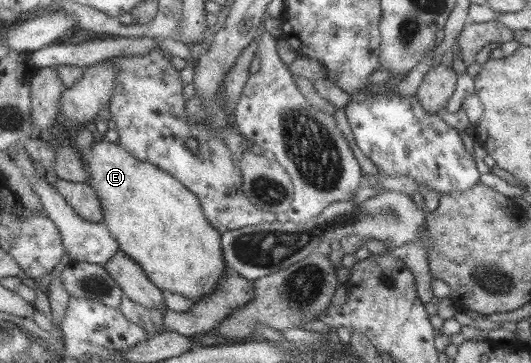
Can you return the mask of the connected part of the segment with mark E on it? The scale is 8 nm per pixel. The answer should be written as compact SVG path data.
M96 137L86 148L76 144L72 148L77 149L83 161L83 167L87 169L87 184L93 187L99 199L99 207L103 212L101 221L109 234L119 243L119 250L105 264L102 264L102 267L124 296L143 309L159 311L162 314L166 308L163 290L180 294L192 303L213 293L215 284L219 282L219 278L223 276L228 266L221 255L219 231L207 223L201 211L199 199L173 176L159 170L156 165L137 160L117 143Z

